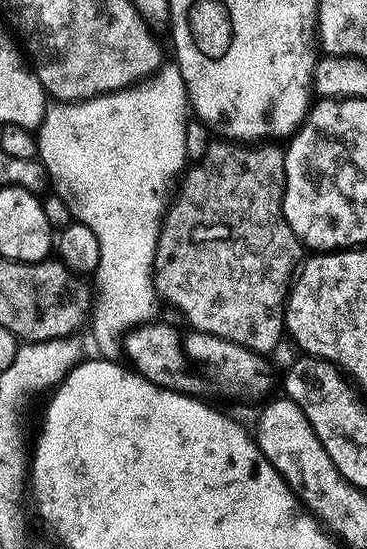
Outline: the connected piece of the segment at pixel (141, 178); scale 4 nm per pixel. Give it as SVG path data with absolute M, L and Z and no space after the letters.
M166 61L163 62L162 68L156 74L142 80L141 83L135 83L132 87L125 87L123 91L109 91L106 95L98 95L94 99L84 99L81 103L51 102L44 113L44 121L38 126L36 132L38 137L38 159L46 171L46 178L53 194L59 195L64 201L64 205L68 205L71 220L88 225L88 229L92 229L92 233L96 233L96 241L100 241L100 261L96 272L98 287L96 283L96 298L92 303L92 314L88 320L88 327L94 330L94 343L98 346L97 354L103 359L117 360L124 347L124 332L129 328L141 327L142 324L151 322L155 318L154 310L160 307L158 293L154 290L154 258L156 257L156 245L160 237L164 212L168 206L166 189L169 187L170 182L173 181L174 174L176 174L176 179L176 176L188 163L186 158L187 122L188 100L186 98L184 77L180 73L177 63Z

